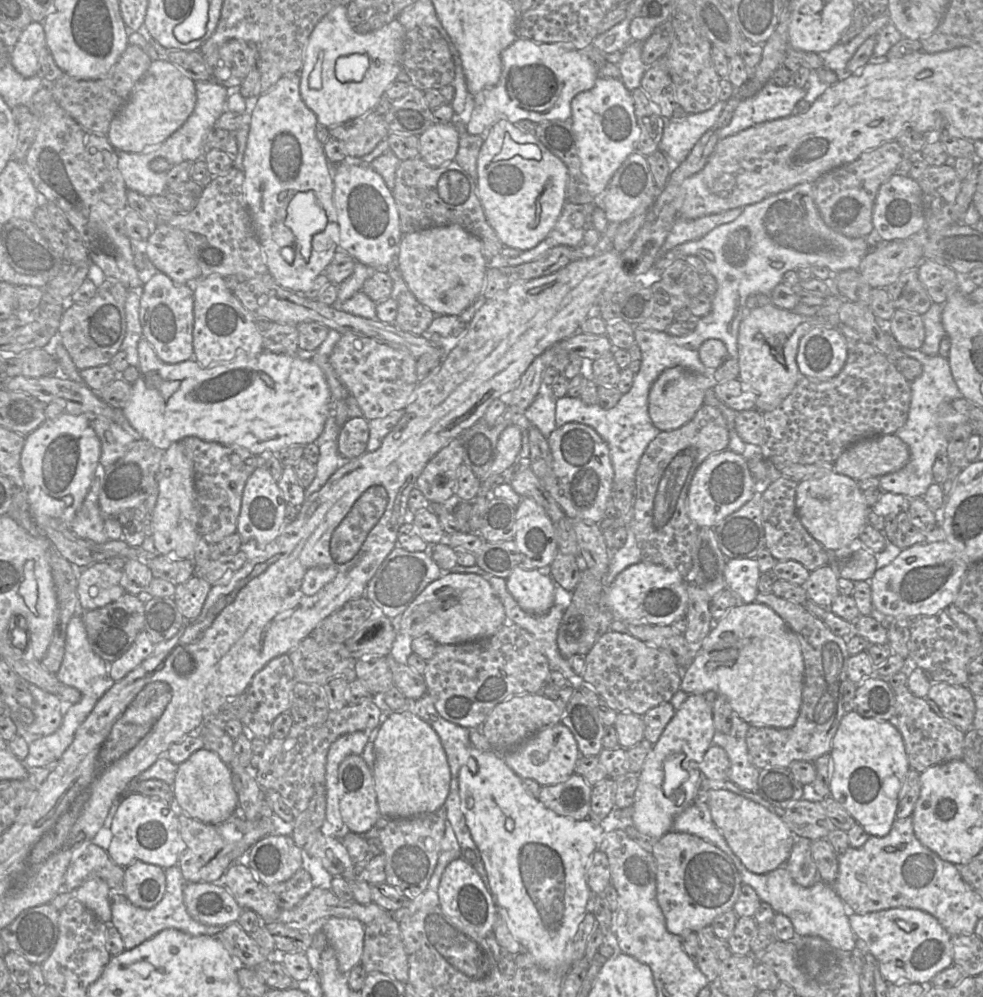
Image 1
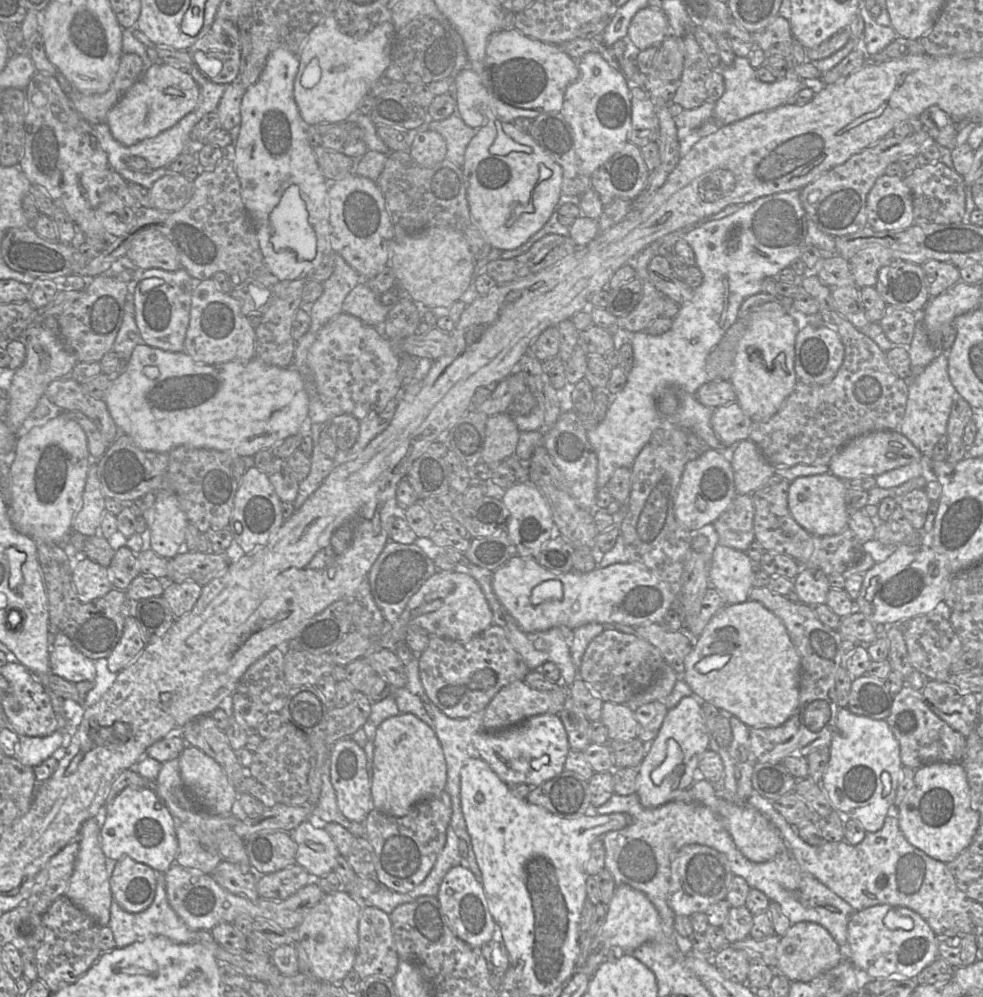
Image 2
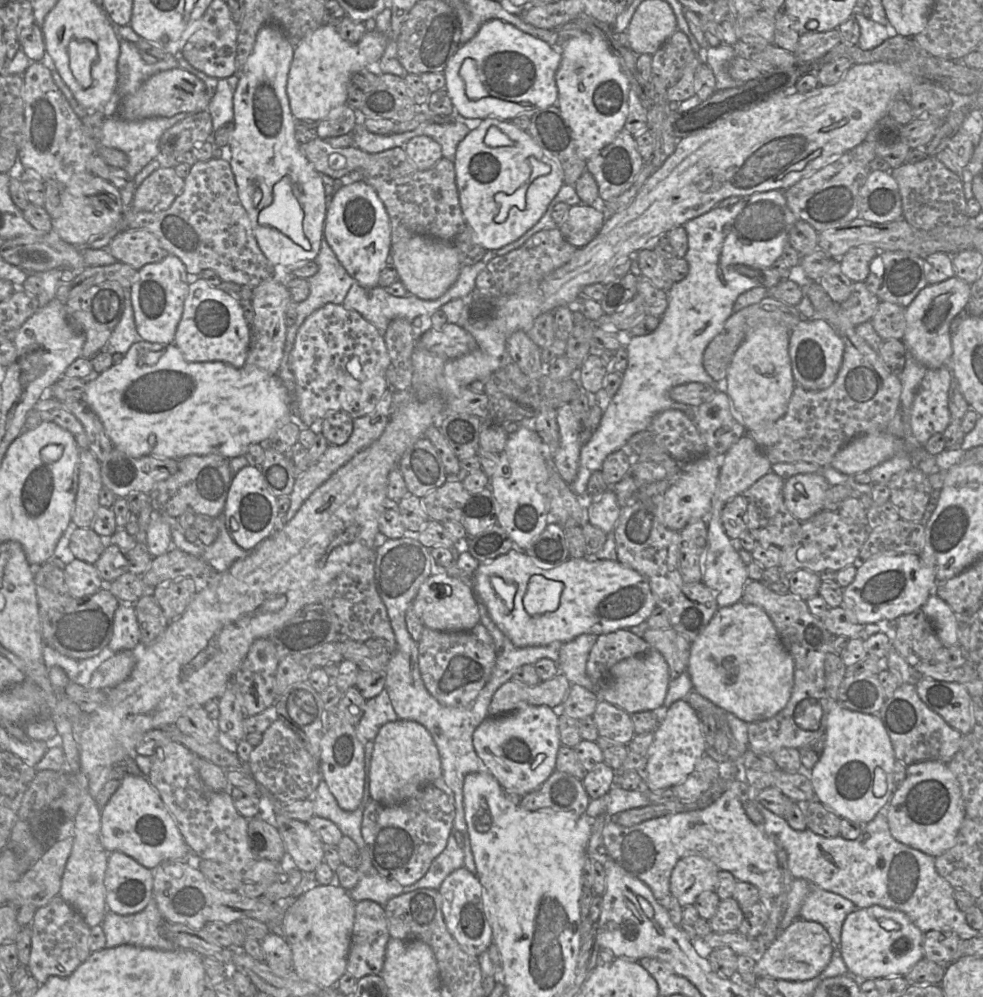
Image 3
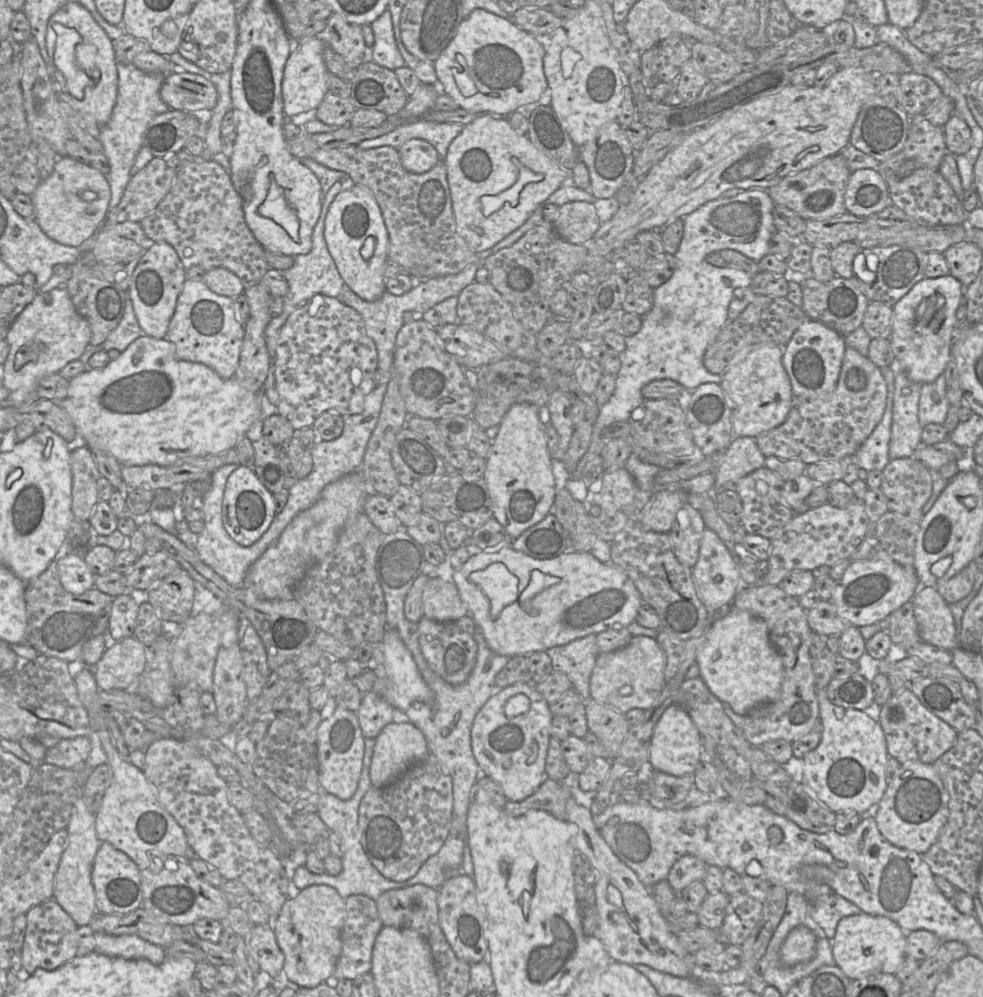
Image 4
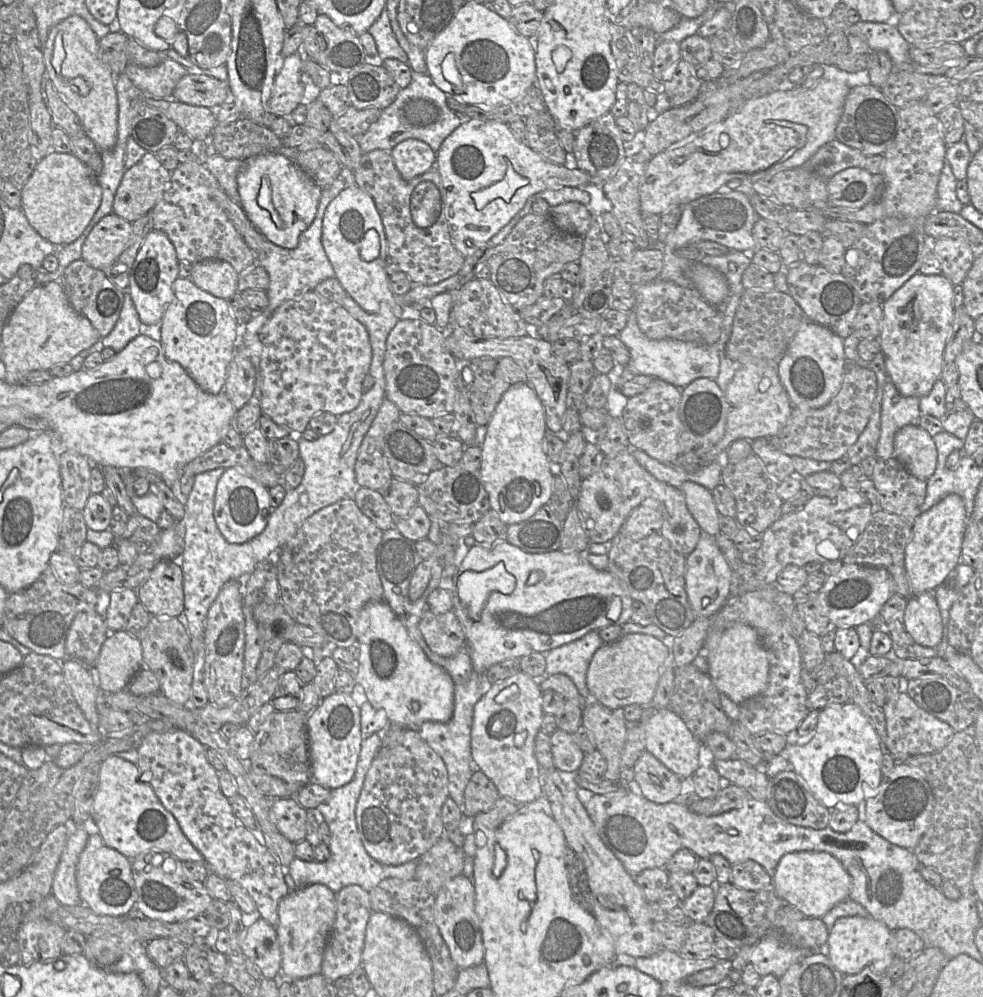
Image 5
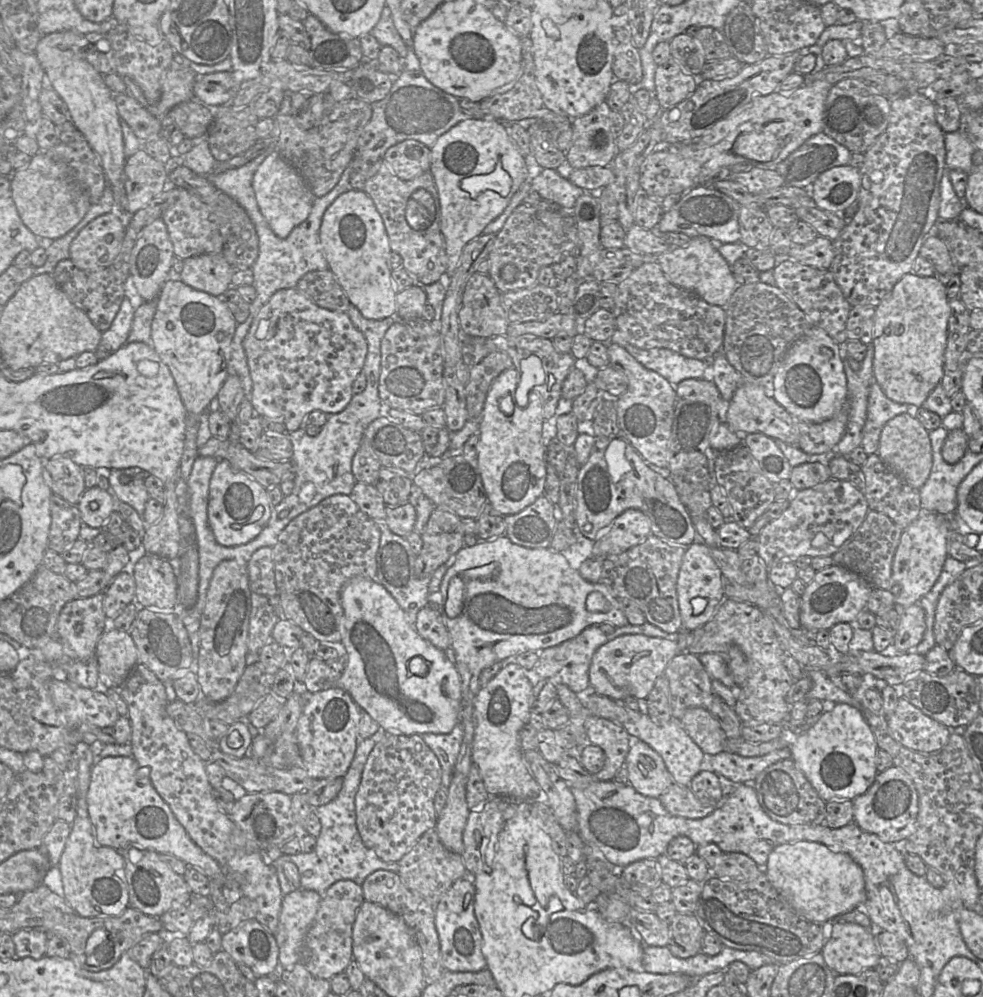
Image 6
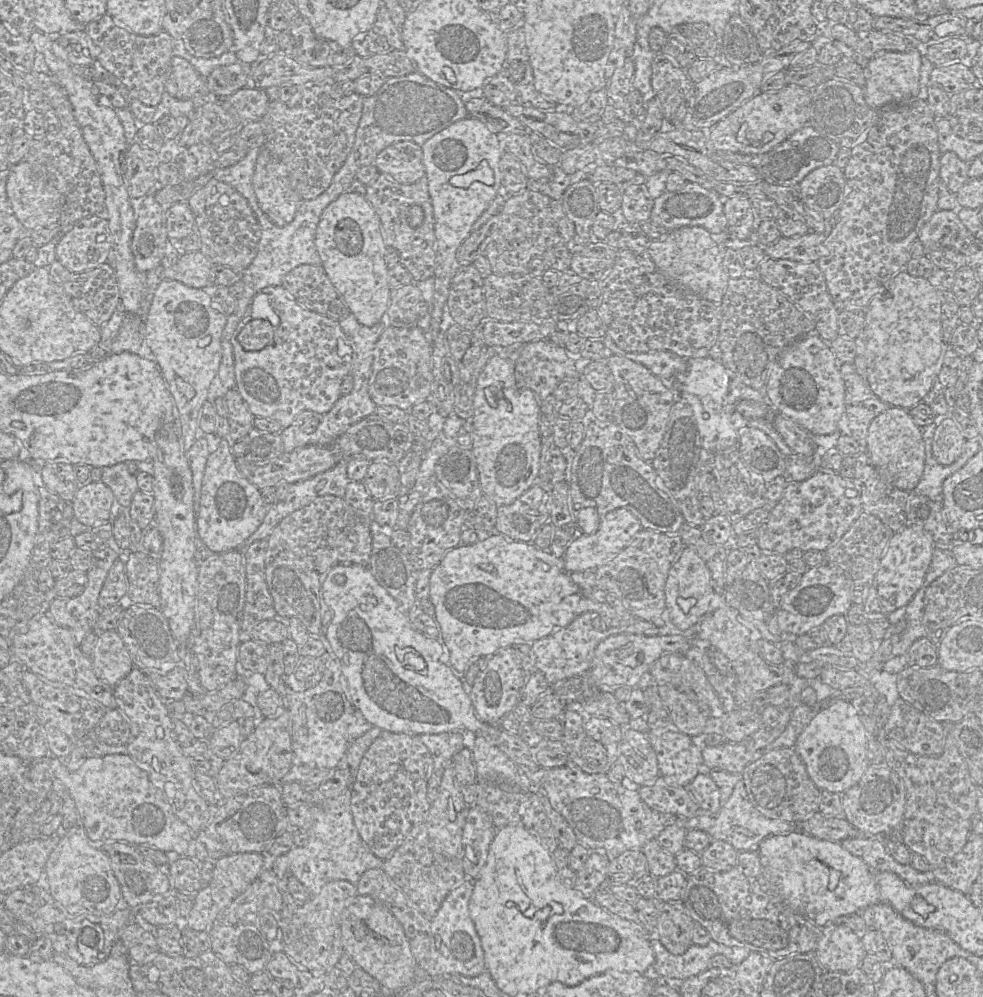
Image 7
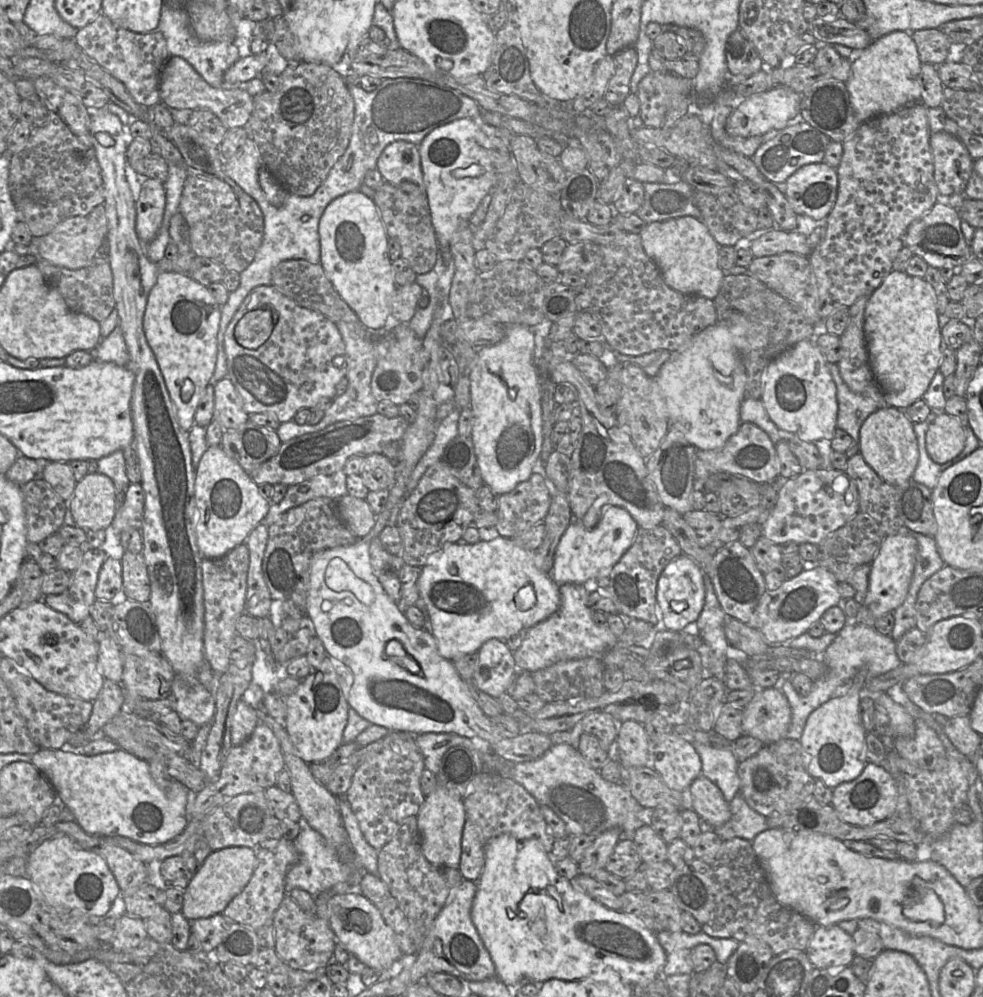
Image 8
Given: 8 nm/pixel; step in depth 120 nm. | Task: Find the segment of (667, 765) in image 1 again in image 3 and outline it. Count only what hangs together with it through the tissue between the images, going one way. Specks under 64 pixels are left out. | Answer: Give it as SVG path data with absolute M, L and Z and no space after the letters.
M677 700L661 711L659 725L654 731L654 739L648 750L645 767L645 783L651 791L657 791L684 781L690 774L695 775L696 764L705 754L706 741L702 732L699 714L685 700Z

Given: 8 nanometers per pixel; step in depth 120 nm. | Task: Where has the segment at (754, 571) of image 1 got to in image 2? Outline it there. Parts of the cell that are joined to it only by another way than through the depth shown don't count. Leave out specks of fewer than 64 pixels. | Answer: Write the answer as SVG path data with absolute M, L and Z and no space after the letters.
M717 544L713 550L709 587L715 588L726 604L749 600L753 561L744 551Z

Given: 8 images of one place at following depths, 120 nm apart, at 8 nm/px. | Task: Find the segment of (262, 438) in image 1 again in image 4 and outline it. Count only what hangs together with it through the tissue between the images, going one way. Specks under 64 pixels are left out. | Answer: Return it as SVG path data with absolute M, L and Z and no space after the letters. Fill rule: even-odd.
M144 335L134 340L126 350L120 353L119 357L109 361L103 368L87 368L84 372L69 380L69 387L66 396L61 401L56 401L71 417L78 436L89 449L108 450L122 465L140 466L156 464L160 466L171 466L176 461L191 456L205 456L208 454L219 454L228 449L235 448L238 440L245 436L251 425L263 419L262 395L260 392L253 392L245 388L236 378L223 379L213 369L202 364L191 361L180 360L176 356L175 345L168 339L156 339ZM143 350L141 360L135 361L135 352Z

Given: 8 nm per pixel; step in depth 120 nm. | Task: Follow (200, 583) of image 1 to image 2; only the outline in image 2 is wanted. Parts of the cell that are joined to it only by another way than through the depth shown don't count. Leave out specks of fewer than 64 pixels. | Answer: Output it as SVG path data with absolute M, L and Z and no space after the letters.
M166 580L162 596L168 602L173 614L180 617L193 609L201 595L202 587L192 580L181 583Z

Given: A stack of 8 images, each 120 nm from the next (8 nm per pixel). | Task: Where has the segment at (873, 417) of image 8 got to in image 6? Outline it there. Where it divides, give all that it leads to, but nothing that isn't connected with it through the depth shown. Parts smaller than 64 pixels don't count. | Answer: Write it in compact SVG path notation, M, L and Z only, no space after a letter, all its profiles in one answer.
M899 414L885 424L877 454L893 473L916 489L920 489L930 475L933 456L929 431L913 414Z

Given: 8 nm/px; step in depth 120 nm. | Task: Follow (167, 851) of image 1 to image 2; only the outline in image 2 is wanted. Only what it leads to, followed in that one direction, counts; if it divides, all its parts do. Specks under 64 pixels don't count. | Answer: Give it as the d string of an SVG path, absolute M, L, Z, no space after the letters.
M126 787L108 804L100 830L100 846L107 858L119 860L128 855L155 871L166 872L176 863L177 844L176 820L152 788Z

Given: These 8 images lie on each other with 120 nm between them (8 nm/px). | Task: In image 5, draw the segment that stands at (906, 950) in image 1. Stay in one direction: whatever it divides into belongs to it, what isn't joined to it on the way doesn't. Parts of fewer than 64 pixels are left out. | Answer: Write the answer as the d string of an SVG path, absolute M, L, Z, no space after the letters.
M871 916L841 917L830 930L825 953L833 966L843 975L858 974L864 969L886 973L895 954L891 948L892 931Z

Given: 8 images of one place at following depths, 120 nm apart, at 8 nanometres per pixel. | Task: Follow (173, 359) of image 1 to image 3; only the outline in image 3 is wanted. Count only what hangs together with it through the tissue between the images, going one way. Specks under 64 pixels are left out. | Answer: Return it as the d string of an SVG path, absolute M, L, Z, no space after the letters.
M168 254L161 262L146 264L137 271L130 292L136 329L143 340L161 344L174 343L189 285L184 263L172 254Z

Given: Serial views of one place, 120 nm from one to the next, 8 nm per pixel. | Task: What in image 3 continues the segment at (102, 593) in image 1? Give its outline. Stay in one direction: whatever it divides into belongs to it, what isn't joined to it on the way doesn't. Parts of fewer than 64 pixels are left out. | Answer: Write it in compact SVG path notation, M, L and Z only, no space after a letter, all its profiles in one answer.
M76 558L65 565L64 580L69 593L75 598L92 595L105 586L93 564Z

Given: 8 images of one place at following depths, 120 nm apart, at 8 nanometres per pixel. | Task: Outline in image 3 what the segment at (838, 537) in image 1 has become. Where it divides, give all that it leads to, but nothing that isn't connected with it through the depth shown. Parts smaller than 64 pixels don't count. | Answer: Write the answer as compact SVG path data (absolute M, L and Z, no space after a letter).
M820 472L794 475L784 483L785 505L796 519L804 522L824 509L825 493L829 487Z

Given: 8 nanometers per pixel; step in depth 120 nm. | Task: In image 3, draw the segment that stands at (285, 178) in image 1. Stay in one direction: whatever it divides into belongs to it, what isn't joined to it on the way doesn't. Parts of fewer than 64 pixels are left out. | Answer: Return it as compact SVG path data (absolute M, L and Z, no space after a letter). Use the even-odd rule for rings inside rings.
M262 26L257 32L253 50L238 74L233 97L234 131L230 141L230 166L257 244L276 272L288 272L288 268L297 262L315 260L324 238L327 213L327 197L321 175L301 151L295 138L296 120L291 113L286 91L294 47L278 26ZM283 177L291 179L293 194L303 209L303 231L311 244L309 251L276 228L262 226L258 222L259 213L273 202L274 185ZM256 189L262 191L262 199L254 207L252 197Z

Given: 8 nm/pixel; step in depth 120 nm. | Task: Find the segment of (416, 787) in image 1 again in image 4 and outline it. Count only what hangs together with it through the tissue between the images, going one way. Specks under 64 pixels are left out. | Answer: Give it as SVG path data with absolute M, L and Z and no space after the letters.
M409 722L389 723L375 738L370 767L370 780L374 787L385 787L398 780L411 766L422 762L430 754L423 732Z

